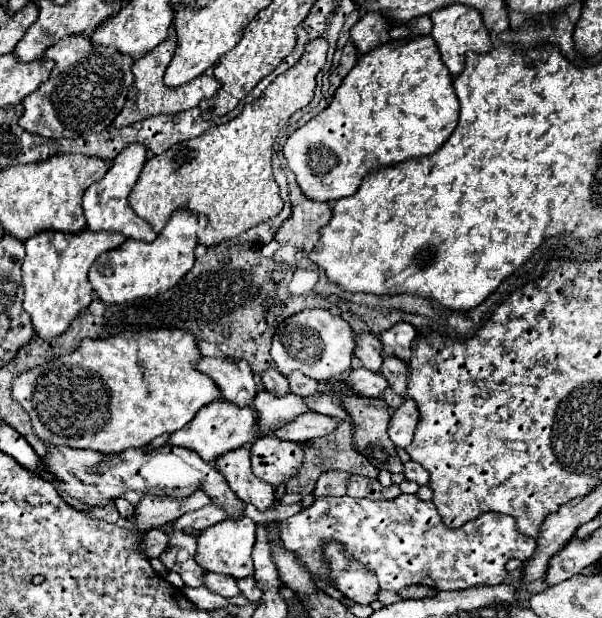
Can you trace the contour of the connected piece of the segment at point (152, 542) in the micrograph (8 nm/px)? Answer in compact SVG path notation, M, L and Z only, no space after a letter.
M153 528L147 532L145 540L143 540L143 546L147 548L147 556L149 558L157 558L161 552L167 550L169 546L169 534L163 532L161 528Z

